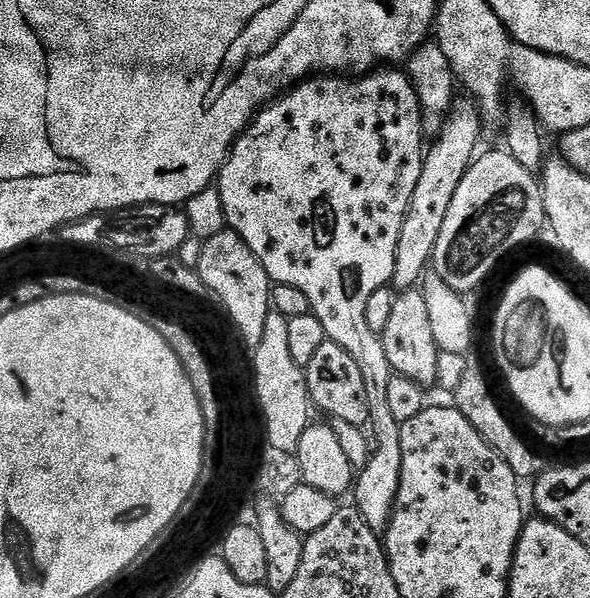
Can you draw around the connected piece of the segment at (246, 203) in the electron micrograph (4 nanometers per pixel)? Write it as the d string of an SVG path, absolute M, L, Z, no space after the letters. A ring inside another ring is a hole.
M375 69L367 74L359 75L357 77L339 77L337 74L330 73L325 77L310 77L305 81L299 82L297 85L290 88L289 91L278 96L277 99L266 104L257 115L254 116L254 120L250 122L249 127L243 131L242 136L234 143L234 148L230 150L229 157L226 158L225 165L222 166L221 171L218 172L218 178L216 180L216 186L220 193L220 201L224 201L224 213L226 214L226 225L229 230L234 231L244 241L244 245L248 245L248 249L252 249L252 253L256 253L256 257L260 261L260 265L264 265L264 269L268 273L271 284L274 285L292 285L292 289L300 289L300 293L304 293L304 297L308 297L308 305L314 316L320 321L320 325L324 325L324 333L326 334L329 342L340 345L340 349L346 350L346 352L352 357L352 361L356 361L356 366L360 369L360 374L364 376L364 390L368 393L368 417L370 422L368 424L369 430L372 432L373 437L377 442L376 453L370 455L369 461L361 467L357 472L354 485L352 488L352 499L353 506L358 508L358 511L364 517L364 521L368 521L368 525L372 527L374 531L379 533L385 532L388 524L390 524L390 518L394 512L394 502L396 501L396 493L400 489L400 473L402 472L402 450L400 449L400 437L402 436L402 424L398 423L397 419L393 417L391 412L391 406L388 405L388 385L391 378L395 376L394 370L388 365L388 353L384 353L384 345L382 344L381 335L372 333L372 329L368 329L368 300L372 298L372 293L376 293L376 289L387 286L393 280L394 270L396 269L396 245L400 245L400 229L404 229L404 217L408 213L408 205L412 205L412 193L416 193L416 184L420 182L420 169L422 168L422 160L424 158L424 143L422 147L422 139L424 140L424 128L422 125L422 106L418 100L418 94L414 88L414 84L410 82L410 76L405 70L402 69Z

